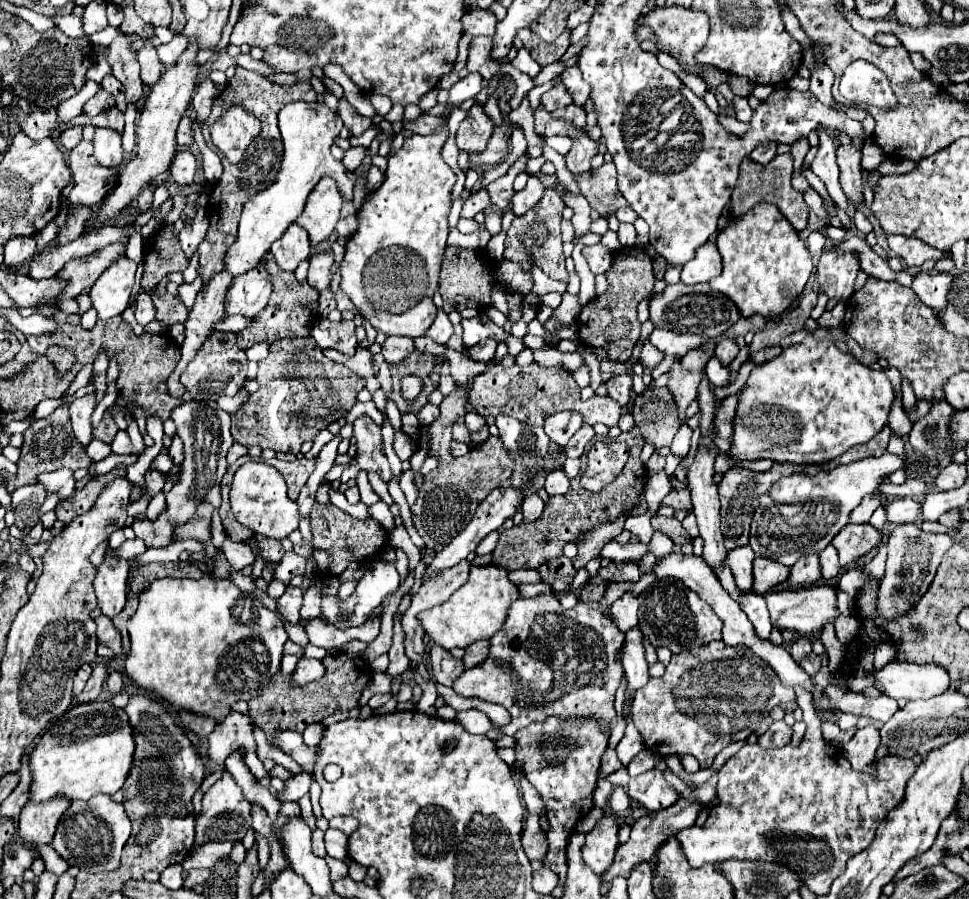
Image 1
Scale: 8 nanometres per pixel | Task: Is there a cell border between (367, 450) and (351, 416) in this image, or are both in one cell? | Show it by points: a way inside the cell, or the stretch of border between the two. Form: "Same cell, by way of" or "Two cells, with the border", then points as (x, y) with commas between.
Two cells, with the border (353, 424), (354, 421), (356, 421), (356, 419), (362, 416), (368, 416), (374, 421), (374, 423), (381, 427)

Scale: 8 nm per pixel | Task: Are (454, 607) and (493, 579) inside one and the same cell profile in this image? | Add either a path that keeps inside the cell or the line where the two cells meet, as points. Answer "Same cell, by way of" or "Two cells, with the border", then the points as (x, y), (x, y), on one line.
Same cell, by way of (482, 606)

